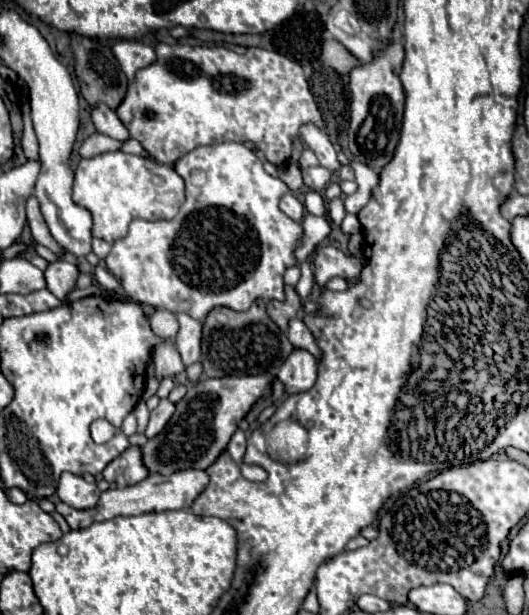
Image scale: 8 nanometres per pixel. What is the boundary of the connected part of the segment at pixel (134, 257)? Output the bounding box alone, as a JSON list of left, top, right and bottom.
[105,142,301,320]

